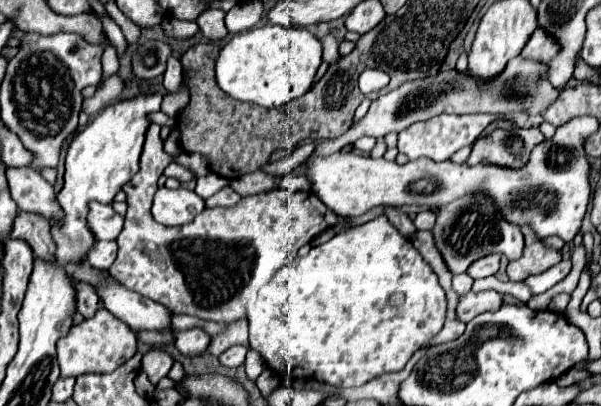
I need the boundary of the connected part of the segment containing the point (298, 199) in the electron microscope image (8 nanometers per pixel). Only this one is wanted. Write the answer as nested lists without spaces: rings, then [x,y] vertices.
[[[152,123],[150,131],[146,133],[144,151],[140,157],[140,169],[122,187],[122,191],[126,193],[128,211],[124,219],[124,229],[116,239],[118,257],[114,265],[108,269],[108,273],[126,289],[136,291],[142,297],[148,297],[174,313],[184,313],[198,319],[208,317],[204,321],[216,321],[216,323],[220,321],[230,323],[244,319],[248,303],[248,285],[254,271],[278,271],[280,267],[292,261],[292,255],[296,257],[302,245],[310,243],[316,235],[320,235],[328,227],[336,227],[342,221],[316,195],[310,195],[308,191],[290,193],[284,189],[274,189],[240,199],[238,205],[234,207],[204,209],[186,227],[162,227],[154,223],[151,213],[153,198],[158,189],[158,179],[163,174],[164,167],[172,161],[172,157],[164,153],[162,145],[164,143],[160,139],[160,125]]]

